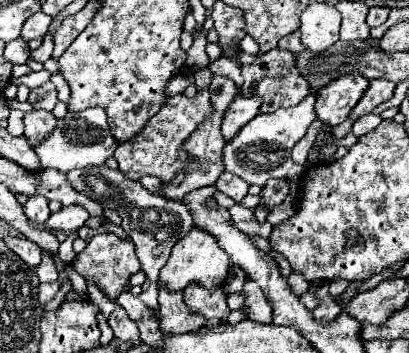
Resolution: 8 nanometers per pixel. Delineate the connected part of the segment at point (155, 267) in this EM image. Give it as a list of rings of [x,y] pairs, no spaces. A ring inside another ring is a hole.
[[[105,164],[87,166],[83,170],[71,170],[67,174],[67,180],[77,192],[95,198],[95,202],[99,202],[105,208],[115,210],[123,218],[123,230],[129,232],[129,236],[137,248],[137,258],[141,262],[141,270],[147,276],[147,282],[141,286],[141,294],[137,298],[141,302],[145,302],[153,312],[157,312],[155,280],[159,278],[159,270],[167,262],[173,244],[183,234],[187,234],[187,230],[191,230],[191,226],[193,226],[191,210],[179,200],[167,200],[163,196],[151,194],[139,182],[133,182],[127,176],[123,176],[121,170],[111,170]]]

